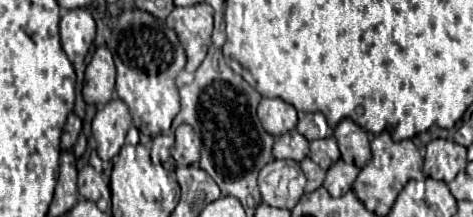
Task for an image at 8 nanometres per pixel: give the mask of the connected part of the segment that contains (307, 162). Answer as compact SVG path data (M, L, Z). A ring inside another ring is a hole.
M305 157L305 159L301 161L301 169L303 169L305 177L307 177L305 191L307 191L307 193L311 193L311 191L319 189L319 187L321 187L321 183L323 183L323 179L325 179L325 173L321 171L321 167L319 167L317 163L313 163L309 157Z

